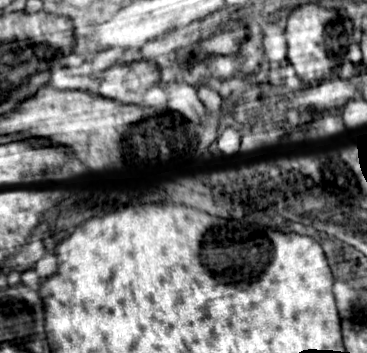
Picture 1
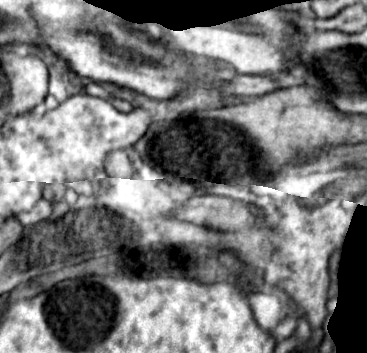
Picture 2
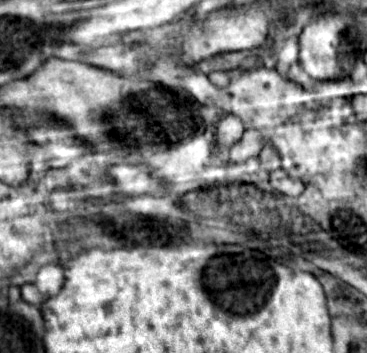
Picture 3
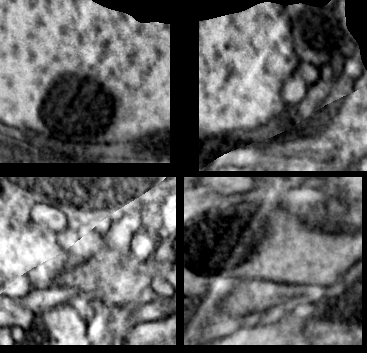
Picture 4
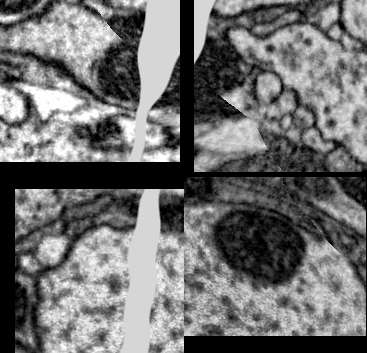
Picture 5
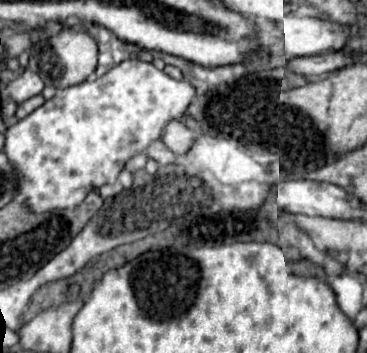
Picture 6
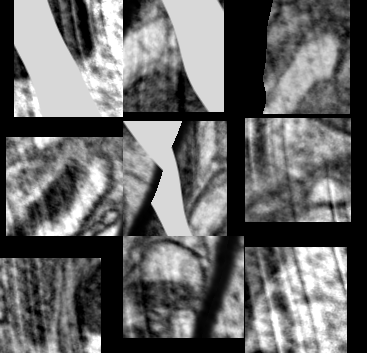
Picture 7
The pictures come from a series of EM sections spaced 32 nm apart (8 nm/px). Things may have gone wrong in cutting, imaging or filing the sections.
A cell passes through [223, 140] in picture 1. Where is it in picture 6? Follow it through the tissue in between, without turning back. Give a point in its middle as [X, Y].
[179, 139]

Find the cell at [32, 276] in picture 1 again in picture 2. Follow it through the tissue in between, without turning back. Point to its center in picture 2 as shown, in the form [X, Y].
[285, 328]

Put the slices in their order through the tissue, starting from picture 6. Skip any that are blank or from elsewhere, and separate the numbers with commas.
6, 7, 2, 5, 3, 4, 1

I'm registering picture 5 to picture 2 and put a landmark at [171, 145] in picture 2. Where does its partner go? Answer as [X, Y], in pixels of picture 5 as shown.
[208, 64]

